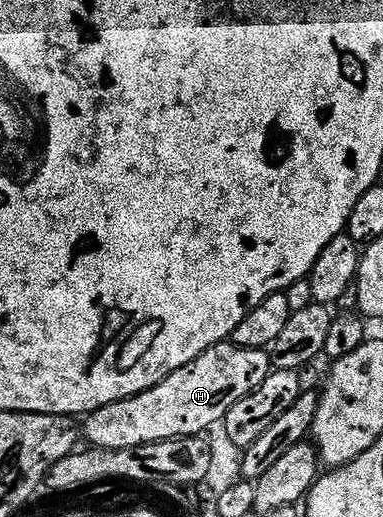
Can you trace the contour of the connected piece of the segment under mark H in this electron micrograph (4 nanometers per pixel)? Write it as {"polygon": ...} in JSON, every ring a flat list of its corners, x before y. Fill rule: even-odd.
{"polygon":[[224,341,210,347,201,357,189,361,189,365,181,365,165,381,153,385,145,393,137,393,125,401,113,401,113,405,105,405,105,409,97,409,93,414,86,416,81,423,81,431,92,448,104,451,105,449,133,449,146,443,156,443,166,439,184,439,190,435,202,436,211,426,222,424,227,418,229,409,241,401,249,393,253,393,265,381,265,377,271,374,271,356,266,350,245,349,238,347,236,343]]}

